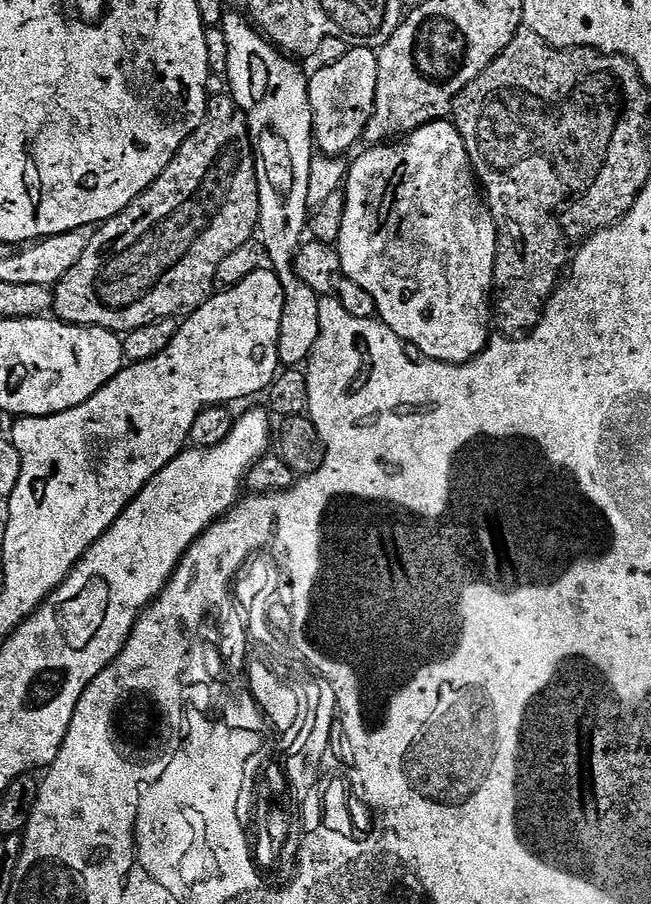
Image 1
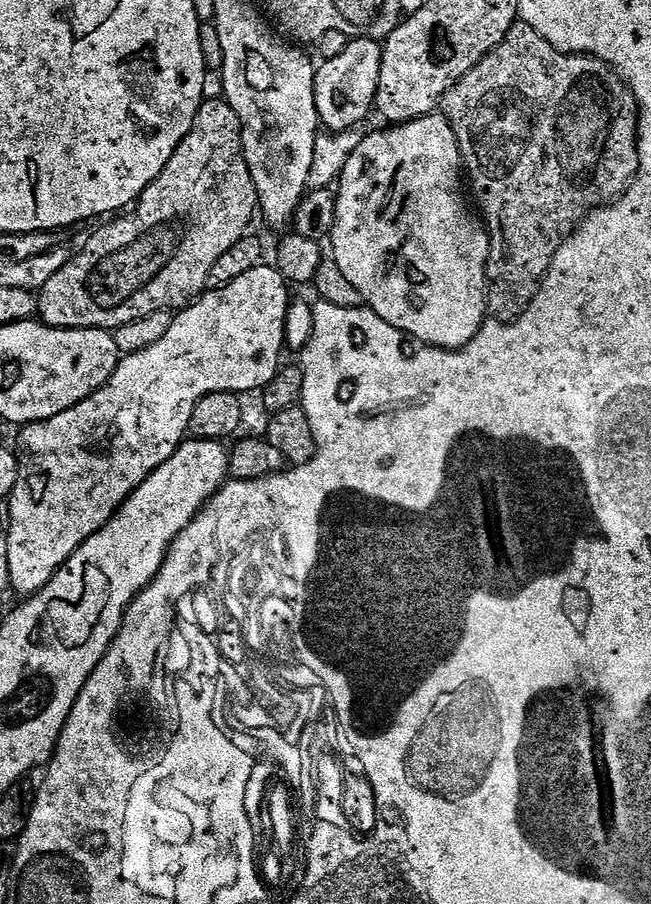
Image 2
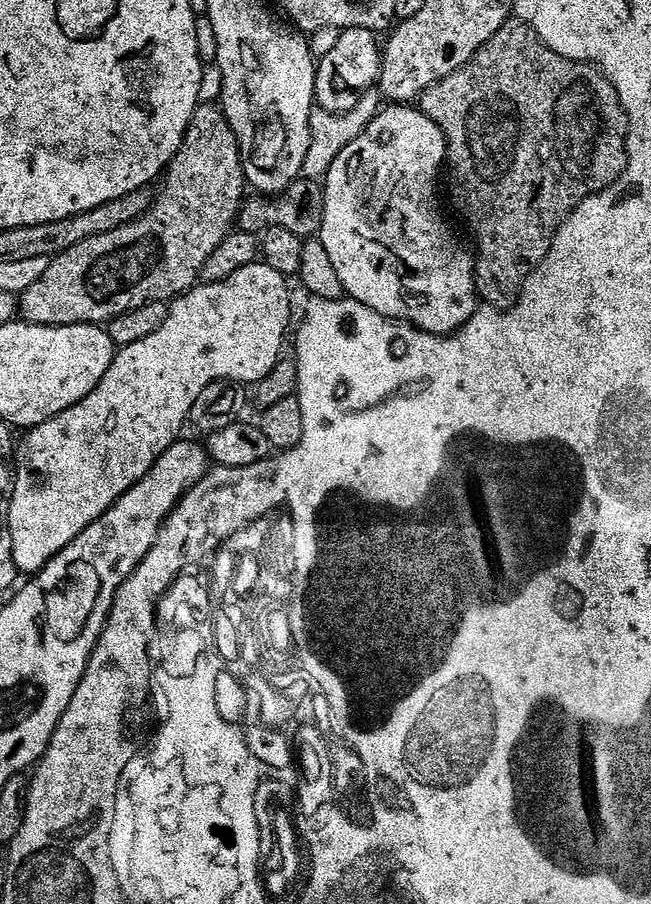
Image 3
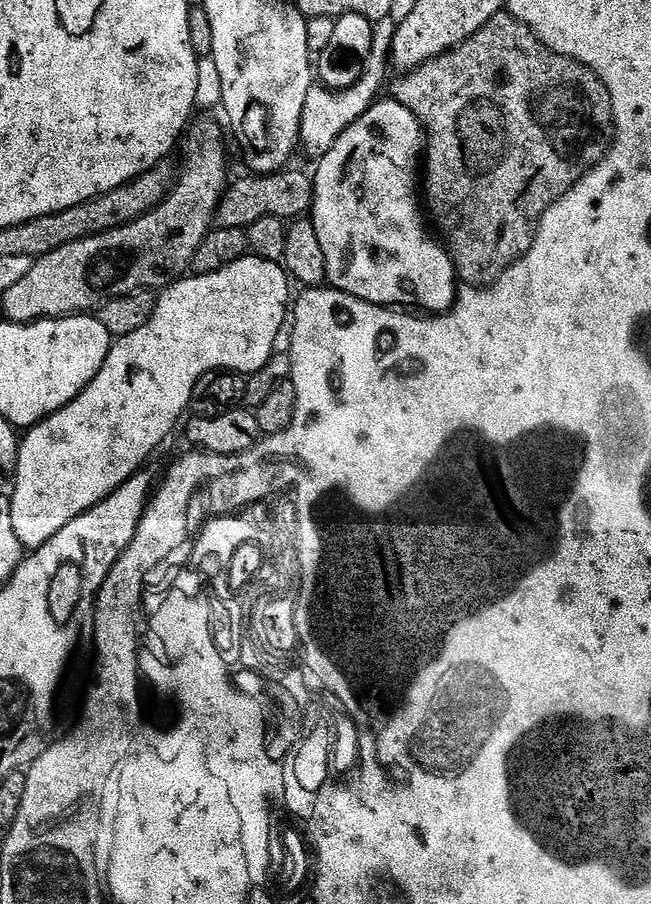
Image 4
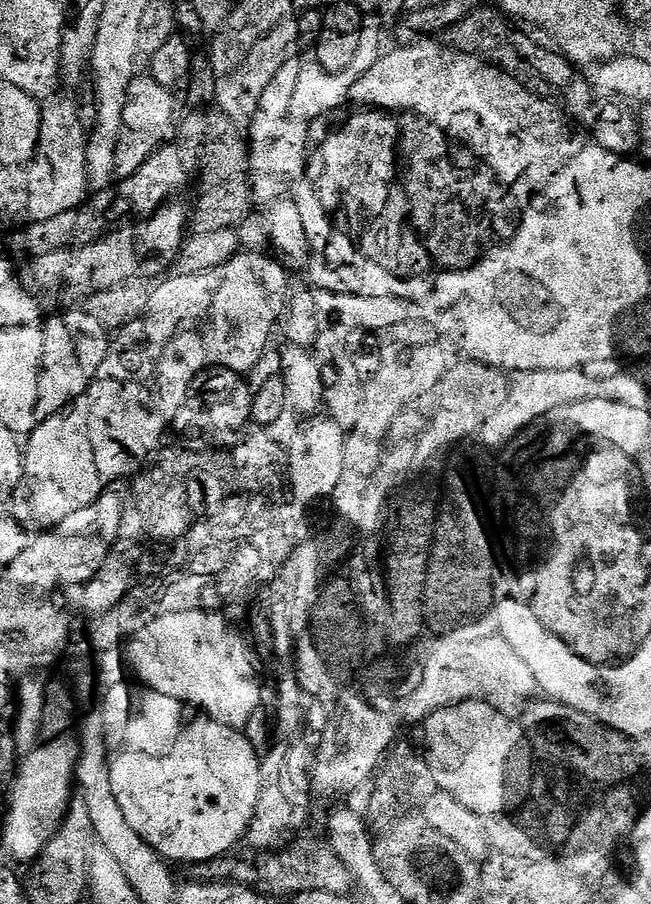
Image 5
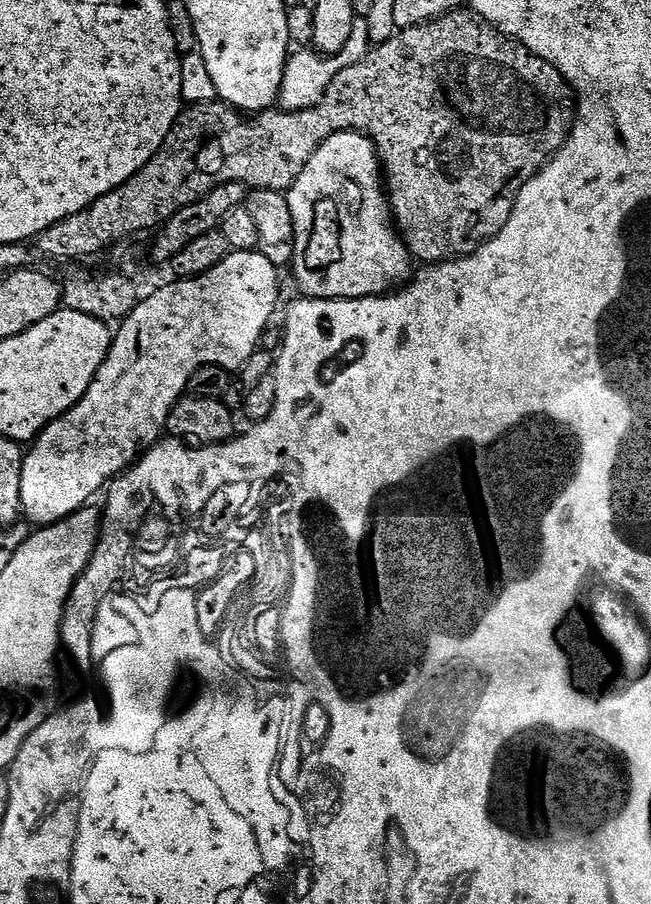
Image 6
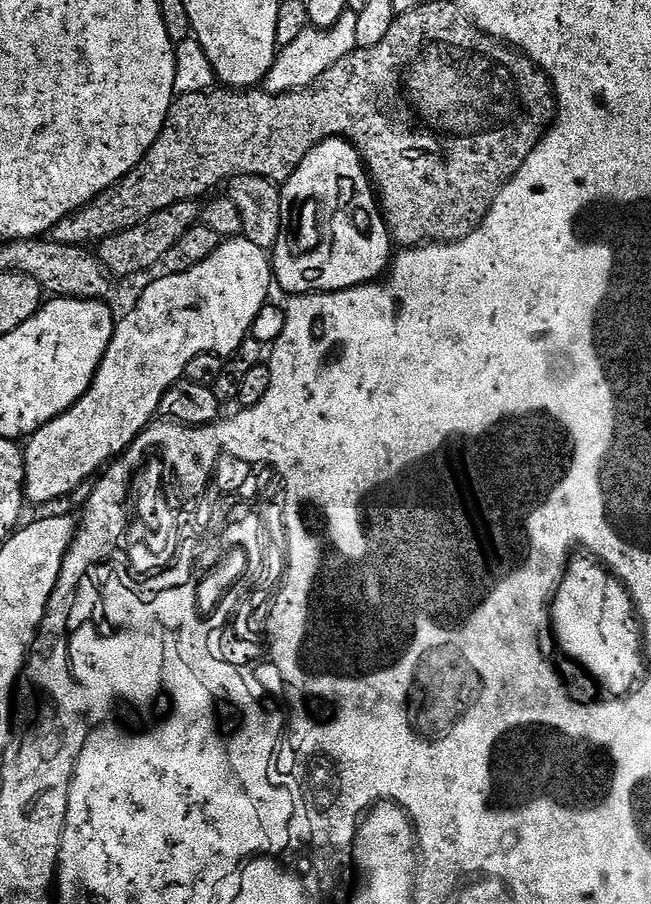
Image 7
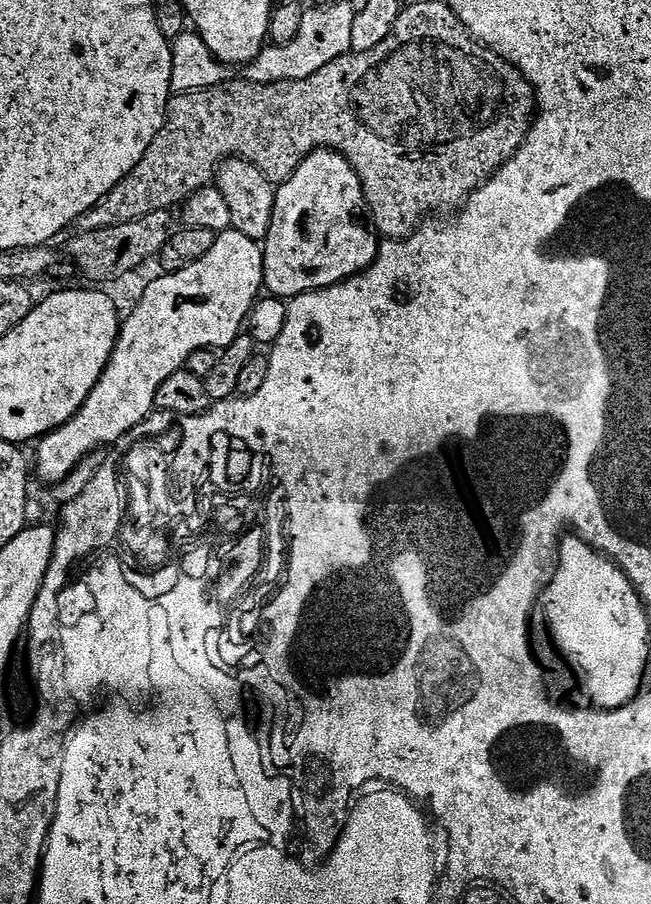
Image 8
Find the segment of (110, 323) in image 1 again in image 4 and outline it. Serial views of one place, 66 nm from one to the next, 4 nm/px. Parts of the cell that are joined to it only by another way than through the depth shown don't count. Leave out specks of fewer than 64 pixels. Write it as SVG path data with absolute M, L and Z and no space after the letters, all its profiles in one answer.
M198 120L186 132L188 161L184 164L184 173L181 176L179 173L166 199L140 220L109 232L99 232L97 236L87 236L78 242L70 242L56 252L39 257L33 263L32 273L2 293L4 312L8 315L5 317L11 323L34 324L37 320L61 320L64 316L92 314L103 308L108 301L118 300L121 296L152 290L148 288L164 288L171 280L178 279L184 271L192 268L192 259L204 244L204 239L213 231L217 208L230 187L224 132L212 120Z

